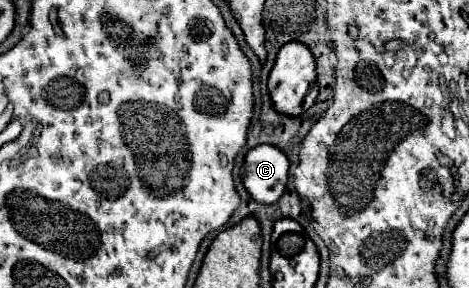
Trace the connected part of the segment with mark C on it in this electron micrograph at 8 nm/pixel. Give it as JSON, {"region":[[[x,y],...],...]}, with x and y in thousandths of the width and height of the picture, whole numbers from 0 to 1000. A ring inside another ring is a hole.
{"region":[[[548,503],[522,545],[518,635],[544,698],[578,712],[608,663],[616,580],[620,566],[612,538],[595,524],[595,510]]]}

